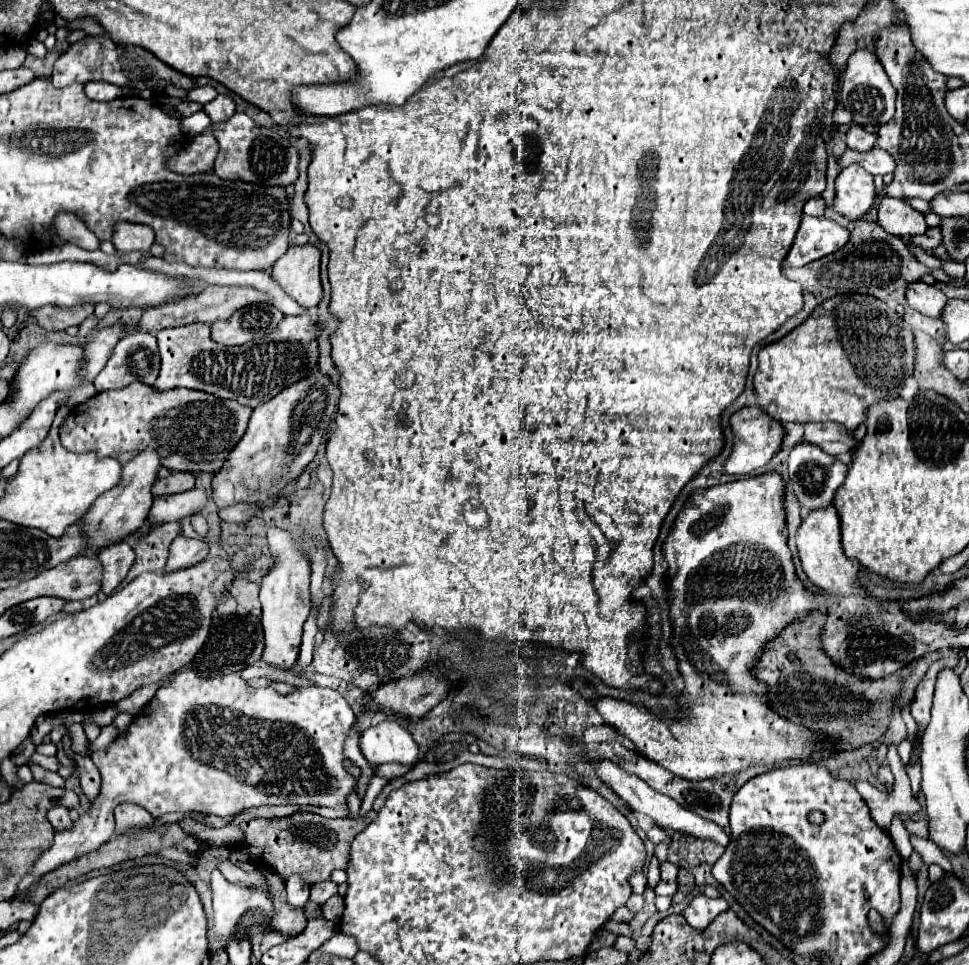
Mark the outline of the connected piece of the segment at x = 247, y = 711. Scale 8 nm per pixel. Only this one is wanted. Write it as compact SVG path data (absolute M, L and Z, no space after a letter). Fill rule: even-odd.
M181 671L175 673L173 679L165 685L161 685L155 693L155 697L147 703L147 707L133 719L129 731L121 737L117 737L109 749L105 751L97 751L91 753L93 763L97 765L99 773L101 773L101 793L95 799L95 805L89 807L89 811L85 815L81 815L73 827L69 831L57 831L55 833L55 843L51 849L43 851L37 861L33 863L33 867L29 869L29 873L25 873L15 889L15 895L23 895L27 893L43 875L55 871L61 865L71 863L73 859L91 853L95 849L99 849L103 843L107 843L113 837L113 829L115 829L115 821L113 821L113 809L119 803L139 803L141 807L145 807L153 817L171 813L171 811L179 811L179 813L209 813L209 815L217 815L217 817L231 817L233 813L239 813L243 809L249 807L261 807L261 805L297 805L297 807L339 807L343 803L347 803L347 797L355 791L355 783L357 779L353 775L349 775L343 767L345 755L343 755L343 747L345 747L345 739L349 737L349 731L355 723L355 713L351 711L351 707L347 705L347 701L333 689L321 689L321 687L299 687L295 689L291 695L279 695L273 687L259 687L253 689L249 687L237 673L231 675L223 675L223 677L213 677L213 679L201 679L197 673L193 671Z

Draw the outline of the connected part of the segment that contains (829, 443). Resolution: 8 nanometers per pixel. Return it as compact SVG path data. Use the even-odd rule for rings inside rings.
M825 421L825 423L807 423L805 425L805 441L821 445L827 453L839 455L839 453L849 453L855 451L857 445L861 443L859 439L853 437L851 431L843 429L843 425Z

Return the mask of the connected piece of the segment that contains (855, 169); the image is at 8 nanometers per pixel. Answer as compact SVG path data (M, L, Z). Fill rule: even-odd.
M849 165L841 169L835 179L835 201L833 211L849 219L863 219L875 203L873 175L869 175L859 165Z

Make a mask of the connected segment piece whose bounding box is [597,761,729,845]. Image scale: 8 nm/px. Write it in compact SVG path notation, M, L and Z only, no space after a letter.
M601 761L601 763L597 763L597 773L599 773L599 777L601 777L605 783L609 783L609 785L615 789L615 793L617 793L633 811L643 813L643 815L649 815L657 827L669 829L669 831L677 831L677 833L685 833L685 835L691 835L691 837L697 837L697 839L705 839L705 841L715 841L715 843L719 843L719 845L727 845L727 843L729 843L727 833L723 833L723 829L719 829L719 825L715 825L715 823L707 821L707 819L699 817L697 813L691 813L691 811L683 809L681 805L677 805L675 801L671 801L671 797L653 791L653 789L651 789L645 781L641 781L639 777L621 771L615 763L611 763L611 761Z

